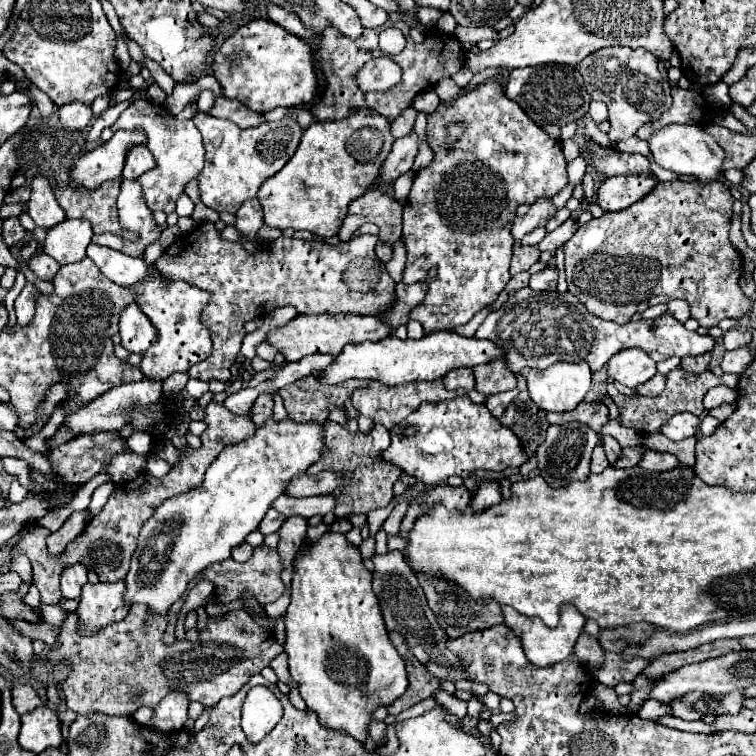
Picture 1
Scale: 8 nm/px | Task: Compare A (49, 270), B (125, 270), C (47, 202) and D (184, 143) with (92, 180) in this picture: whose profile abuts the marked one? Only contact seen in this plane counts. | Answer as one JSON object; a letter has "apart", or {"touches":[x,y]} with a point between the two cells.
{"A":"apart","B":"apart","C":"apart","D":{"touches":[135,130]}}

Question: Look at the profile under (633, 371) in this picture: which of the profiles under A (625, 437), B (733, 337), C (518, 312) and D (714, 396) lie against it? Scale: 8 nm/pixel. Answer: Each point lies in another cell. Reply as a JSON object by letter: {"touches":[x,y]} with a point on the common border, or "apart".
{"A":"apart","B":"apart","C":{"touches":[632,347]},"D":"apart"}

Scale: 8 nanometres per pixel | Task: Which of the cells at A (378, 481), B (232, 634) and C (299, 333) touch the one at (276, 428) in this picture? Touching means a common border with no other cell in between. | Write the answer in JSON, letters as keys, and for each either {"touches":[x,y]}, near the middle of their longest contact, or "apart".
{"A":{"touches":[322,453]},"B":{"touches":[146,610]},"C":"apart"}

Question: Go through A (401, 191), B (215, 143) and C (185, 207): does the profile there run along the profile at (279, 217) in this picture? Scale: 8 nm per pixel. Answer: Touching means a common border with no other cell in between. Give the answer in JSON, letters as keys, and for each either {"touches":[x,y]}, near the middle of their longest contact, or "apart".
{"A":"apart","B":{"touches":[283,166]},"C":"apart"}

